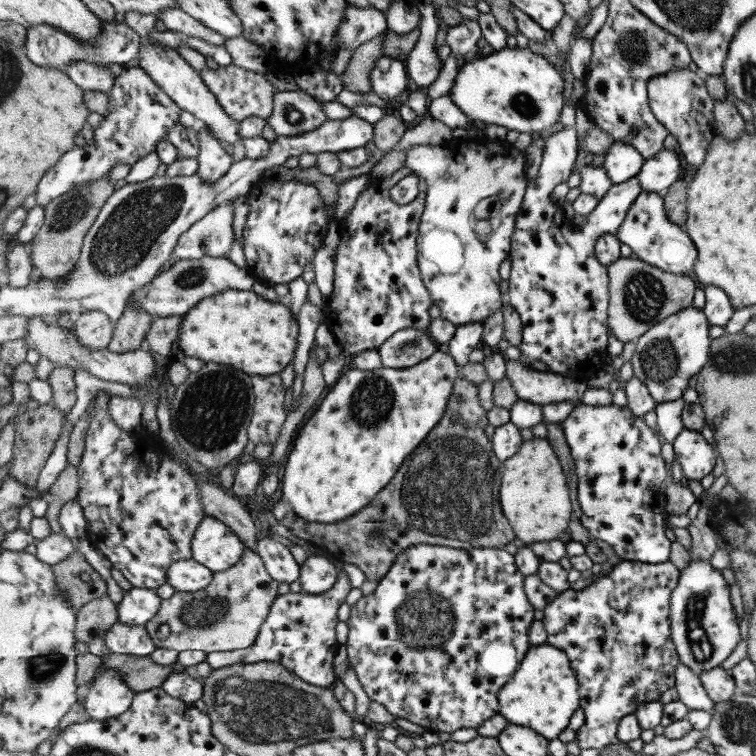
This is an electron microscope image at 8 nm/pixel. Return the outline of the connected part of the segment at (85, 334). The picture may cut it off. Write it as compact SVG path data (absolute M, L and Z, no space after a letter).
M92 310L75 317L74 330L81 344L93 350L107 349L114 340L115 324L100 310Z

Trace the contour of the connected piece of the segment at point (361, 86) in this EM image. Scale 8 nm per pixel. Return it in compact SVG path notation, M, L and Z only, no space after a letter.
M387 31L375 35L375 38L365 41L353 51L346 73L342 75L347 90L361 95L372 91L370 75L375 63L385 57L385 38Z

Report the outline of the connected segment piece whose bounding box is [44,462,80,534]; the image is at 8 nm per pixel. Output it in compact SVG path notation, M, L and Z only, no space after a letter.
M67 462L65 470L60 473L57 480L48 490L50 504L49 510L44 517L49 520L53 533L65 534L63 525L59 521L59 514L61 514L61 508L65 507L65 504L78 499L79 490L78 467Z

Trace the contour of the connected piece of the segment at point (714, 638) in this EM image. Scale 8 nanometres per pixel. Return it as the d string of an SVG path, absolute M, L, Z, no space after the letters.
M692 560L682 570L679 584L671 594L671 630L680 662L698 677L707 670L719 667L719 662L723 662L739 642L739 630L729 604L725 580L710 566L709 561Z

